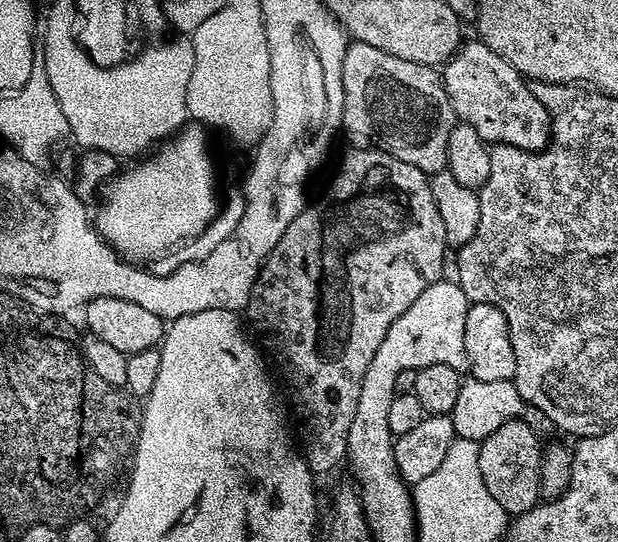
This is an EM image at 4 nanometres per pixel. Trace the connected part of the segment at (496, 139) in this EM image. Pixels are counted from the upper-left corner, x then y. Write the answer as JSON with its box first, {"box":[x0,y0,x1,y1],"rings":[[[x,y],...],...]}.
{"box":[440,42,550,151],"rings":[[[463,42],[440,71],[442,84],[446,87],[455,116],[461,122],[472,125],[472,129],[476,129],[476,133],[488,145],[506,143],[521,151],[543,151],[550,141],[550,114],[544,109],[544,105],[540,105],[540,101],[536,101],[533,86],[513,65],[504,61],[500,53],[488,49],[486,43],[473,42]]]}

